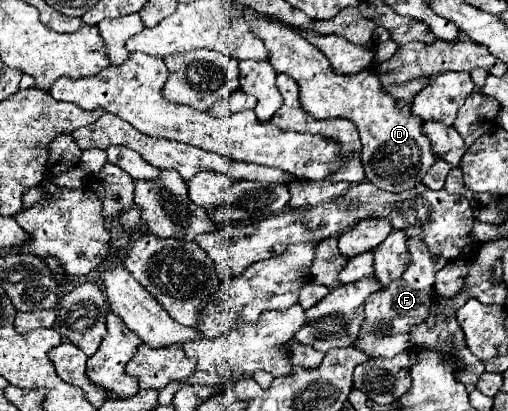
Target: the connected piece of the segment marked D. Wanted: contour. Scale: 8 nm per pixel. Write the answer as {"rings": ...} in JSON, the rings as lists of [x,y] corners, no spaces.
{"rings":[[[253,20],[253,32],[263,38],[271,54],[273,68],[281,74],[291,76],[299,84],[301,106],[307,114],[317,120],[347,118],[357,126],[363,144],[361,164],[369,182],[381,190],[403,192],[423,180],[425,172],[429,172],[429,168],[439,158],[431,150],[429,138],[421,132],[423,120],[411,114],[411,104],[397,106],[397,100],[381,90],[379,78],[373,70],[359,72],[355,76],[335,74],[321,50],[299,36],[299,32],[293,32],[293,28],[285,28],[277,22]]]}

